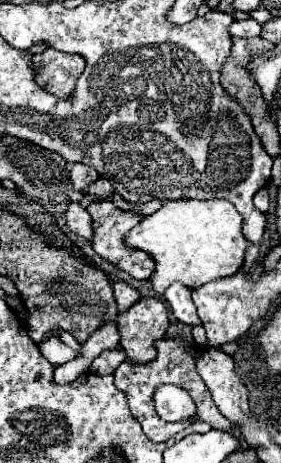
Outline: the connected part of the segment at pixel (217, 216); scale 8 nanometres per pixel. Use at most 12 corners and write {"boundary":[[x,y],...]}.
{"boundary":[[166,201],[124,243],[158,295],[234,275],[248,241],[228,201]]}

